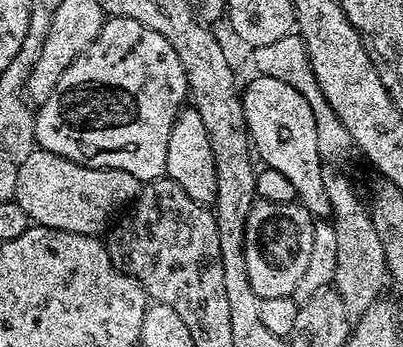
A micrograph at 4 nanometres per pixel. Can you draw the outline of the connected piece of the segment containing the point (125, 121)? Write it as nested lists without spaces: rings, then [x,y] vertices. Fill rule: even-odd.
[[[128,17],[105,20],[96,37],[80,57],[60,73],[60,79],[37,108],[34,117],[34,142],[48,153],[98,170],[123,170],[141,181],[161,179],[166,174],[166,145],[174,116],[187,98],[186,78],[180,57],[152,29]]]

